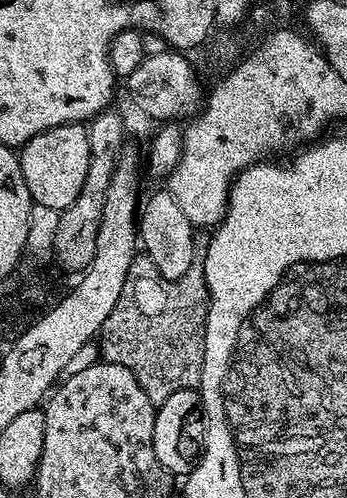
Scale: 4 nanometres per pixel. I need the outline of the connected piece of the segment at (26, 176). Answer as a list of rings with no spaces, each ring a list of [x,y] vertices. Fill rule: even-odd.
[[[72,122],[44,130],[20,147],[19,157],[23,180],[27,180],[27,192],[31,192],[34,203],[59,211],[66,210],[75,204],[75,196],[79,196],[83,189],[83,180],[87,180],[87,164],[91,160],[88,129]]]

